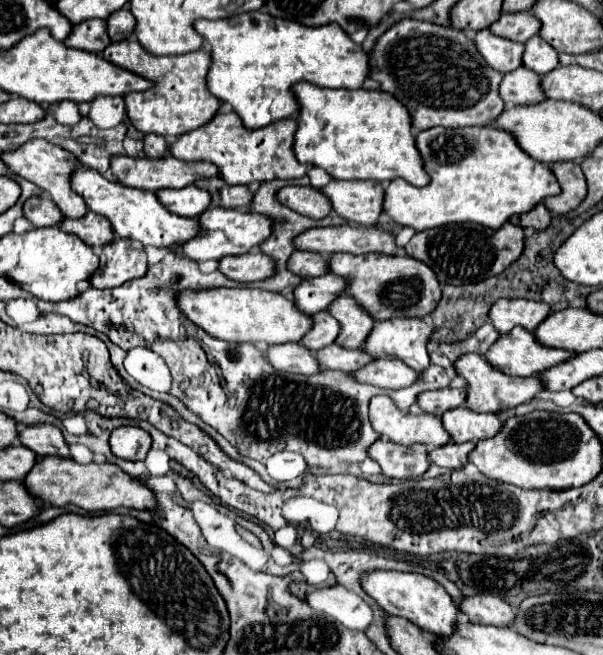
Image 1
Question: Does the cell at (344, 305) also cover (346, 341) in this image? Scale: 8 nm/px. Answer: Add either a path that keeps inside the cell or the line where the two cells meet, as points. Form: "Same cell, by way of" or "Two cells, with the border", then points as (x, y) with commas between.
Same cell, by way of (352, 323)

